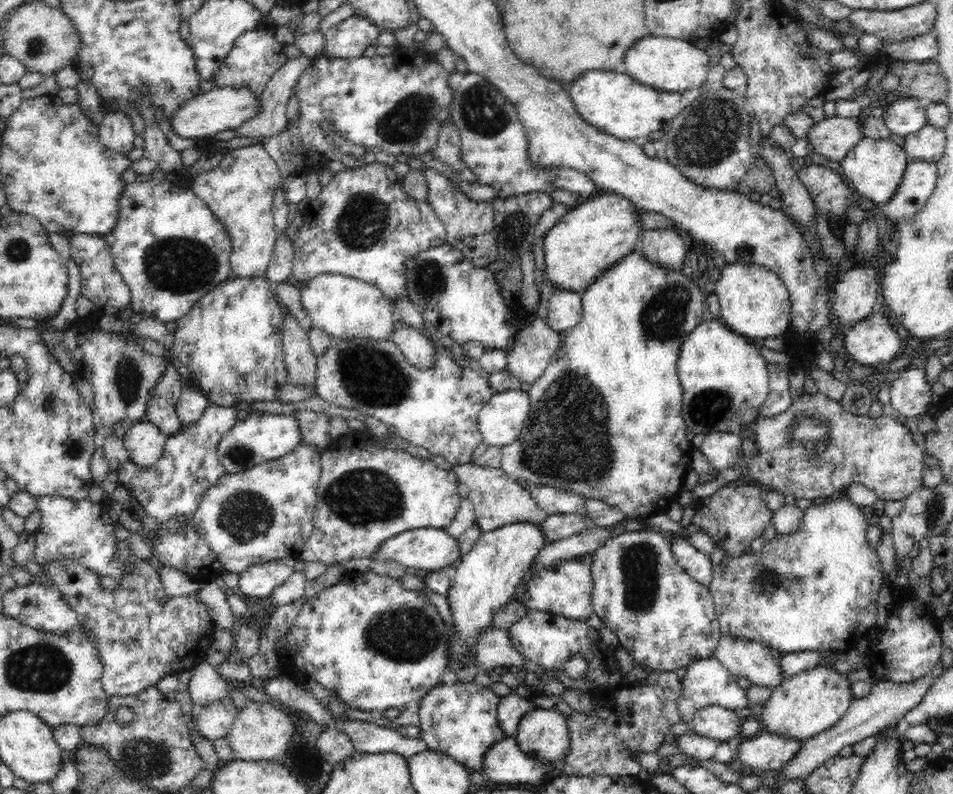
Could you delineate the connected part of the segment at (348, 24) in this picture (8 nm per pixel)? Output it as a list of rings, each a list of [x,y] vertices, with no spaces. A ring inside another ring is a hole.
[[[356,13],[324,31],[327,56],[356,58],[377,41],[382,30],[362,14]]]

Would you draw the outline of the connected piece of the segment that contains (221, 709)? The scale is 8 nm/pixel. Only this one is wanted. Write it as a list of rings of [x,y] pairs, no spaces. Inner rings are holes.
[[[232,698],[199,707],[195,711],[198,732],[208,740],[225,738],[232,729],[238,714],[239,711]]]

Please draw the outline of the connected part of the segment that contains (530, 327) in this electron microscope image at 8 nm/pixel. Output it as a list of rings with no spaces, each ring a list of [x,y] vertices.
[[[541,315],[530,318],[514,340],[506,368],[521,383],[532,384],[554,358],[561,333],[552,330]]]

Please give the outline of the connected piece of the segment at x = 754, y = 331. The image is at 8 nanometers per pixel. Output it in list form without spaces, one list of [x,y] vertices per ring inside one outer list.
[[[727,263],[716,280],[710,288],[719,298],[720,320],[731,331],[753,342],[786,334],[791,322],[791,303],[789,290],[779,274],[756,264]]]

